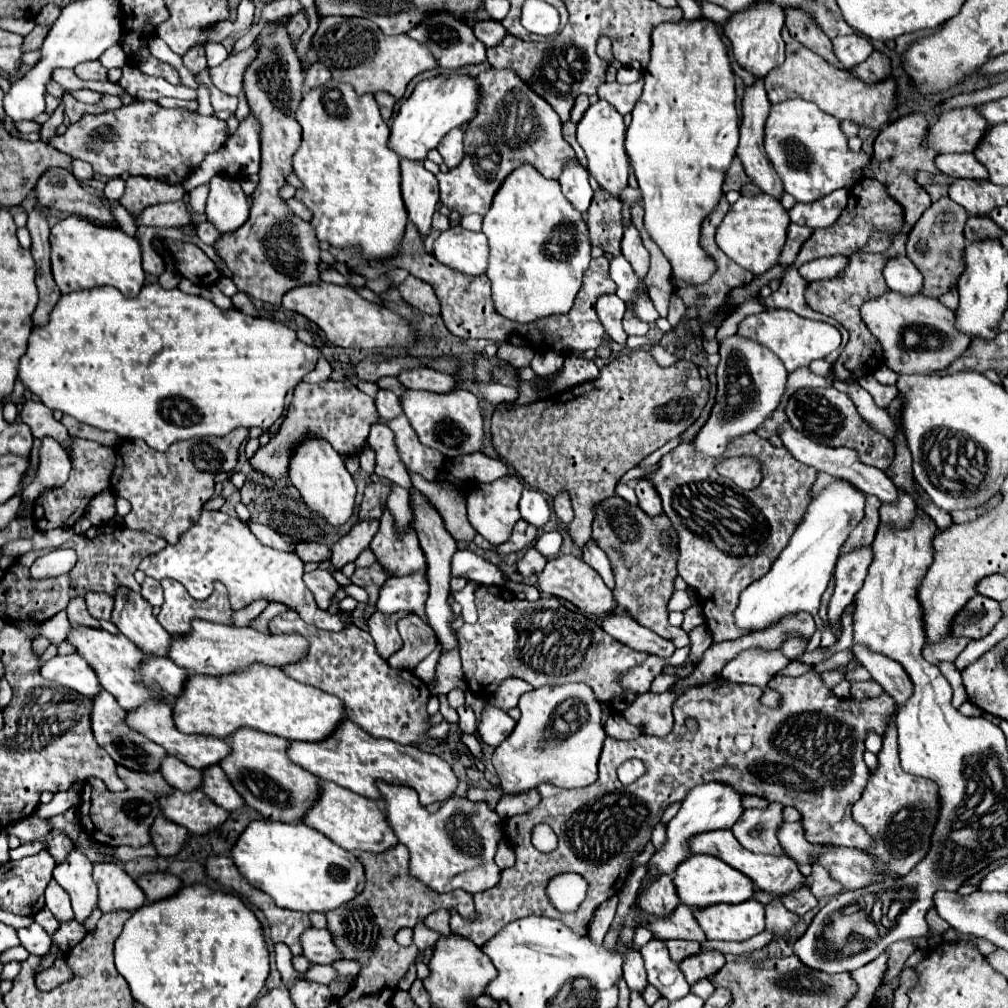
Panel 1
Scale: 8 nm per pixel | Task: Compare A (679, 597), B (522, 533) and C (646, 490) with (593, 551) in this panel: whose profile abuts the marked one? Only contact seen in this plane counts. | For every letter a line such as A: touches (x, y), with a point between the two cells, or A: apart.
A: apart
B: apart
C: apart

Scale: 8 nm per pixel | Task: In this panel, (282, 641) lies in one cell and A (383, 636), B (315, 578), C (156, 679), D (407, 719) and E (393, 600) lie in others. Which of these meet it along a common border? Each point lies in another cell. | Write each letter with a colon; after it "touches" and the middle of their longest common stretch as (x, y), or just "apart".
A: apart
B: apart
C: touches (180, 666)
D: touches (303, 636)
E: apart

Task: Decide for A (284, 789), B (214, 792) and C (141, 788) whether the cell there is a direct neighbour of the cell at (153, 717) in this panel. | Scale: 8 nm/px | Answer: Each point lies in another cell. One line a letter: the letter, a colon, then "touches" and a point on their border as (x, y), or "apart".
A: touches (229, 753)
B: touches (210, 766)
C: apart

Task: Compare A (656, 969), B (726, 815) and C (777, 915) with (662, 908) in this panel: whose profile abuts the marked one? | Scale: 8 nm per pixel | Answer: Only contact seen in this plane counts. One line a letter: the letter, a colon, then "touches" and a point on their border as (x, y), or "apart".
A: apart
B: touches (656, 879)
C: apart

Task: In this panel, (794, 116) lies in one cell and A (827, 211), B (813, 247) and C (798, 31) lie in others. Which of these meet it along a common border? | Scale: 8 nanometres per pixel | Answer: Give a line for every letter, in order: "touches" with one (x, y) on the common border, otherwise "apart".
A: touches (823, 196)
B: touches (861, 181)
C: apart

